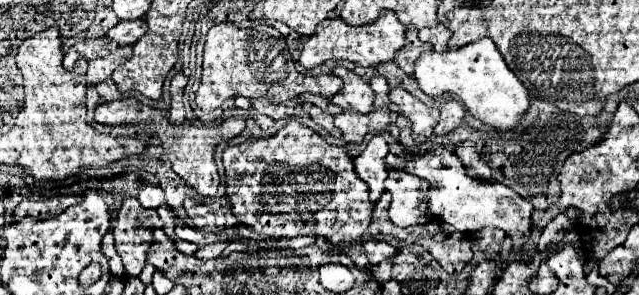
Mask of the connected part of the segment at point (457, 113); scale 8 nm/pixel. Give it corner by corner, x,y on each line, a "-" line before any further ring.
447,98
441,104
441,118
435,126
435,134
443,136
443,134
451,132
455,126
459,126
463,120
465,120
465,110
461,108
461,104
453,98

